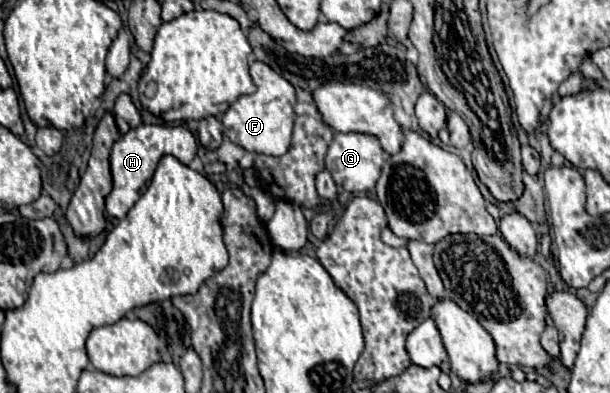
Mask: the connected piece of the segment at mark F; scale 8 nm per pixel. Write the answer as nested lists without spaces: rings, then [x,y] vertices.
[[[254,62],[250,66],[250,76],[256,84],[256,92],[248,96],[240,96],[224,114],[224,134],[244,150],[252,154],[268,154],[268,156],[284,156],[290,148],[292,140],[292,124],[294,124],[294,104],[296,90],[294,86],[274,72],[264,62]]]

